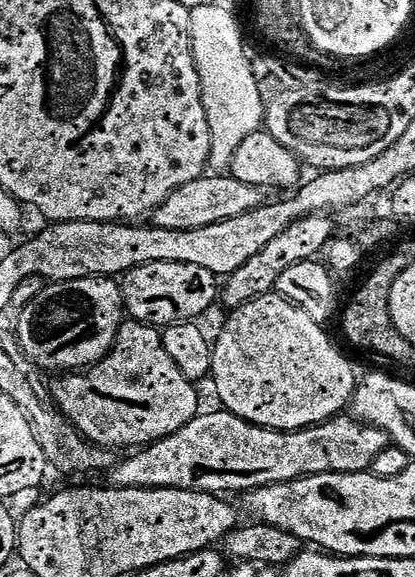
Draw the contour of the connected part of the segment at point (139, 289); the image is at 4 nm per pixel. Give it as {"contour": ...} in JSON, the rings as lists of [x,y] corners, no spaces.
{"contour":[[[150,263],[123,274],[122,296],[127,316],[153,327],[192,323],[218,301],[217,274],[190,263]]]}

